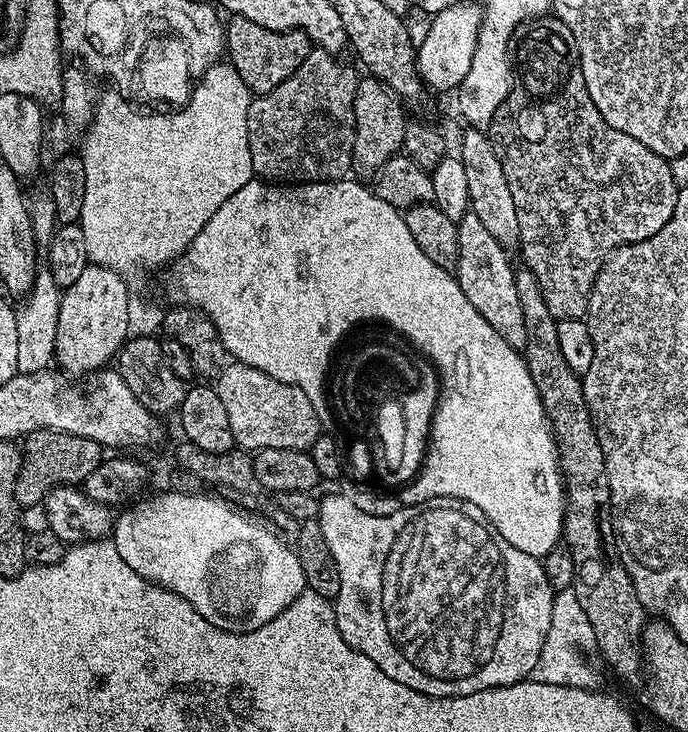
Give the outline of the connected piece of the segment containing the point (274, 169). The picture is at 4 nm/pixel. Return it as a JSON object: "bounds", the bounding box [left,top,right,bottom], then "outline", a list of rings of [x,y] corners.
{"bounds":[248,47,358,184],"outline":[[[313,47],[311,54],[274,90],[270,90],[265,96],[256,96],[252,105],[248,107],[248,145],[250,146],[250,158],[252,159],[253,173],[265,182],[277,184],[325,184],[327,180],[343,180],[353,171],[352,155],[354,154],[354,134],[356,133],[356,119],[354,118],[354,94],[358,76],[355,76],[346,65],[340,61],[339,55],[327,52],[324,48]]]}

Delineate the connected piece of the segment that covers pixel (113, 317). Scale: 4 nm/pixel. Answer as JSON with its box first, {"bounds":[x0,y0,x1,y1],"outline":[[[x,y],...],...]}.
{"bounds":[55,262,130,377],"outline":[[[90,262],[86,270],[74,281],[74,286],[63,289],[58,310],[58,334],[56,335],[55,363],[61,364],[72,376],[87,377],[95,374],[105,366],[113,363],[114,357],[123,347],[125,340],[129,339],[127,332],[127,304],[130,289],[124,277],[114,270],[104,267],[103,263]]]}

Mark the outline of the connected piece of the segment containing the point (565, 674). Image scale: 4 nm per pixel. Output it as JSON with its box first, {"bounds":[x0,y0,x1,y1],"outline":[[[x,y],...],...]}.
{"bounds":[531,587,600,689],"outline":[[[572,587],[557,591],[552,597],[550,630],[546,634],[546,642],[542,642],[542,654],[538,654],[538,662],[534,662],[531,680],[550,686],[595,689],[600,676],[588,661],[588,651],[591,653],[595,646],[594,630],[590,626],[590,618],[586,618],[578,603],[578,594],[574,594]]]}

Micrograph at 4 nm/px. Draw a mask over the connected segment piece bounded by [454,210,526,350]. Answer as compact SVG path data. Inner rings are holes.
M468 211L457 223L458 230L458 262L454 269L456 281L460 283L462 294L466 294L466 302L498 330L502 338L510 347L523 350L526 346L526 321L522 314L522 305L518 298L516 285L516 268L508 261L509 249L504 248L486 230L482 218L478 218L472 211Z

